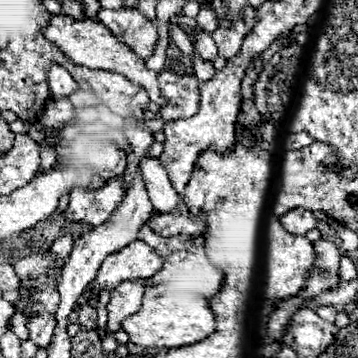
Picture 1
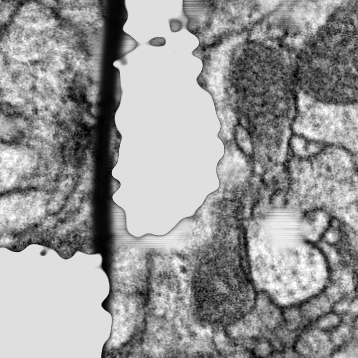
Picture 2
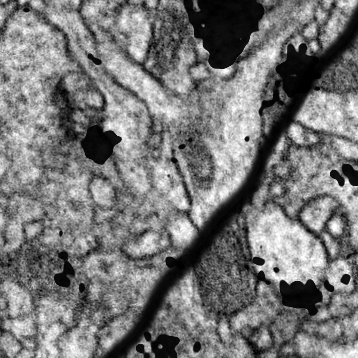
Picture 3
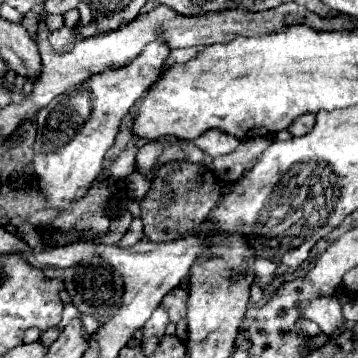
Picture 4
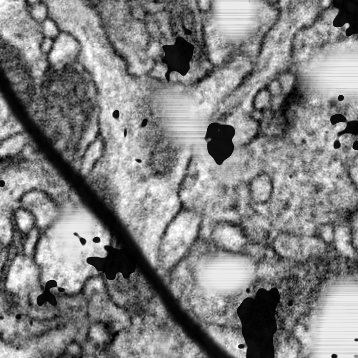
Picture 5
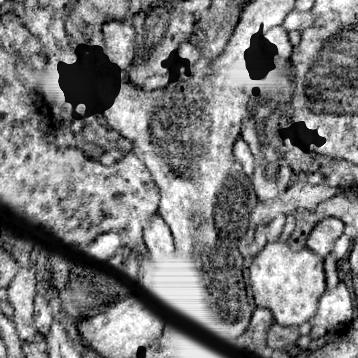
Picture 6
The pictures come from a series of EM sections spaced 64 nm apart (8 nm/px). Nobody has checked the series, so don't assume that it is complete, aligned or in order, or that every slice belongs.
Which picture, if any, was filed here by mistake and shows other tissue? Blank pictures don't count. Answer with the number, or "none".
4

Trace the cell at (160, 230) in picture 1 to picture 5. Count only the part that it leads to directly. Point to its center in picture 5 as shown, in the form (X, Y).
(228, 236)

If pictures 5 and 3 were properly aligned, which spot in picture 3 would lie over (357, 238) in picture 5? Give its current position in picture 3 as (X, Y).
(0, 236)

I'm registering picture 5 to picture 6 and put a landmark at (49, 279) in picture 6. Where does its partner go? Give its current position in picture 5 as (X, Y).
(310, 308)

